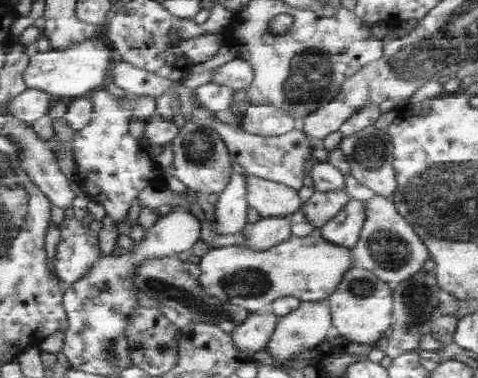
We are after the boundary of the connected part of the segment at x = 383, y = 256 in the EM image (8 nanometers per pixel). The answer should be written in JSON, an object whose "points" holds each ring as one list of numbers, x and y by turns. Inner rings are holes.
{"points":[[373,196,367,200,367,223,363,227,359,243,353,248,353,262,355,266,369,269,390,285,397,285,409,281,423,265,432,259,422,237,414,231,413,227,399,214,392,199]]}

